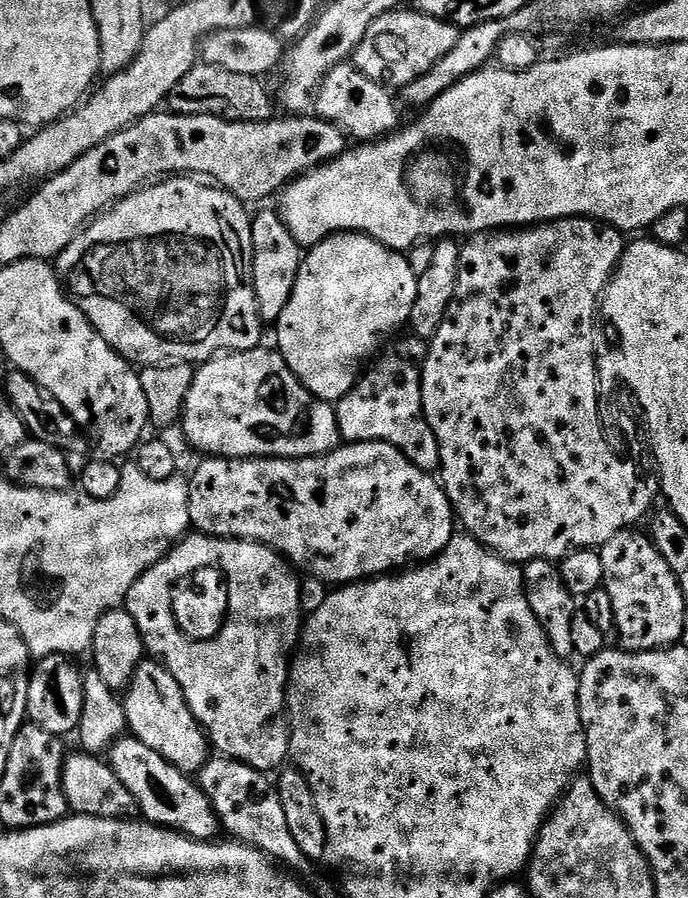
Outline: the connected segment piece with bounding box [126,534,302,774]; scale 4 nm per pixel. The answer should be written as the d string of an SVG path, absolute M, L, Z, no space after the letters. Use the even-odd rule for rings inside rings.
M189 534L176 547L171 548L153 568L140 575L138 582L134 582L126 601L126 611L130 614L130 618L134 618L142 634L147 655L159 658L164 667L172 669L178 686L182 686L182 694L194 718L208 734L209 745L219 755L233 760L243 760L251 768L257 768L265 774L271 773L271 768L279 769L289 759L290 721L286 709L290 657L297 651L302 631L301 577L295 574L297 575L293 565L279 552L254 540L233 540L218 536ZM203 568L219 568L228 580L228 615L221 626L220 633L212 640L188 640L185 643L184 665L179 668L176 665L178 629L173 612L173 595L177 587L175 586L176 576L191 578Z

